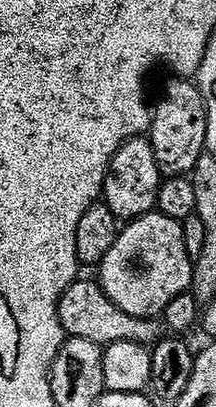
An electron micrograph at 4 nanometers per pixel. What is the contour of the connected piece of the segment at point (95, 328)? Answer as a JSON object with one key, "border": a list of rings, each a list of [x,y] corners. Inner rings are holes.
{"border":[[[96,280],[73,282],[60,301],[60,323],[64,325],[64,332],[68,338],[94,340],[94,344],[105,348],[115,342],[152,344],[158,338],[155,321],[135,318],[122,312],[122,308],[118,308],[118,304],[114,304],[114,300],[110,300],[110,296],[106,296],[104,287]]]}

